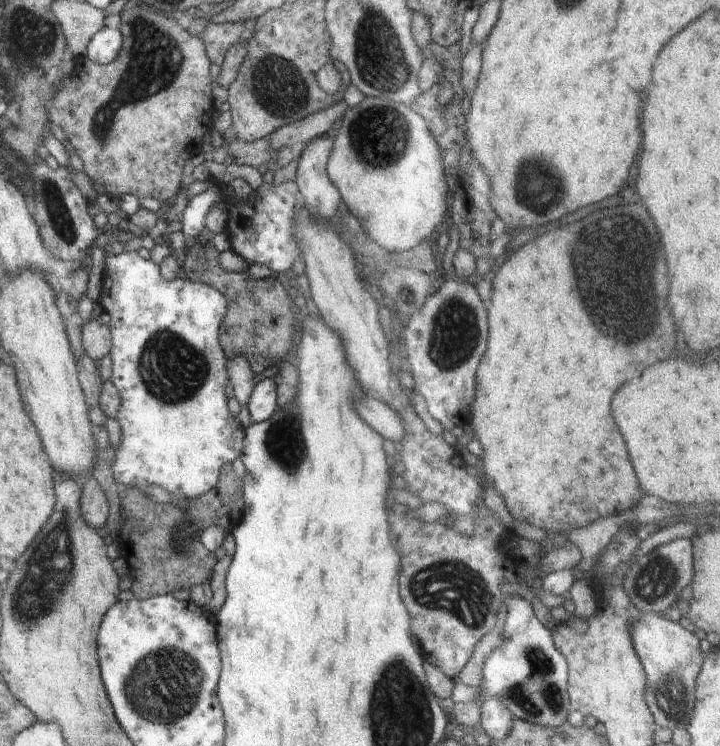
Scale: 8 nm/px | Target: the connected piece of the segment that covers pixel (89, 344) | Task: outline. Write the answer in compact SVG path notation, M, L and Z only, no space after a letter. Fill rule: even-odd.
M100 318L88 319L82 326L82 349L95 362L99 362L112 350L109 325Z

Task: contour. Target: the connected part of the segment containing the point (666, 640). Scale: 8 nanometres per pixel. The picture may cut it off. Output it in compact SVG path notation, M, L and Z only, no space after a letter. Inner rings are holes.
M644 614L632 622L630 638L634 650L642 662L646 676L645 700L653 714L655 725L660 728L687 728L695 704L696 679L700 674L704 652L700 650L700 639L680 623L663 614Z

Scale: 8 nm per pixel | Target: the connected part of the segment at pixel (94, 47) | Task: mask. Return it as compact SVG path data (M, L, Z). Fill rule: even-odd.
M106 25L90 39L87 46L87 57L98 64L110 64L118 58L122 42L121 32Z

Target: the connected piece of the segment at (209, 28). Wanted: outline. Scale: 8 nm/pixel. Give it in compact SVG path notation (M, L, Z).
M201 17L192 21L187 31L204 43L210 62L220 66L224 62L226 52L234 44L248 42L254 36L255 26L256 19L218 24Z

